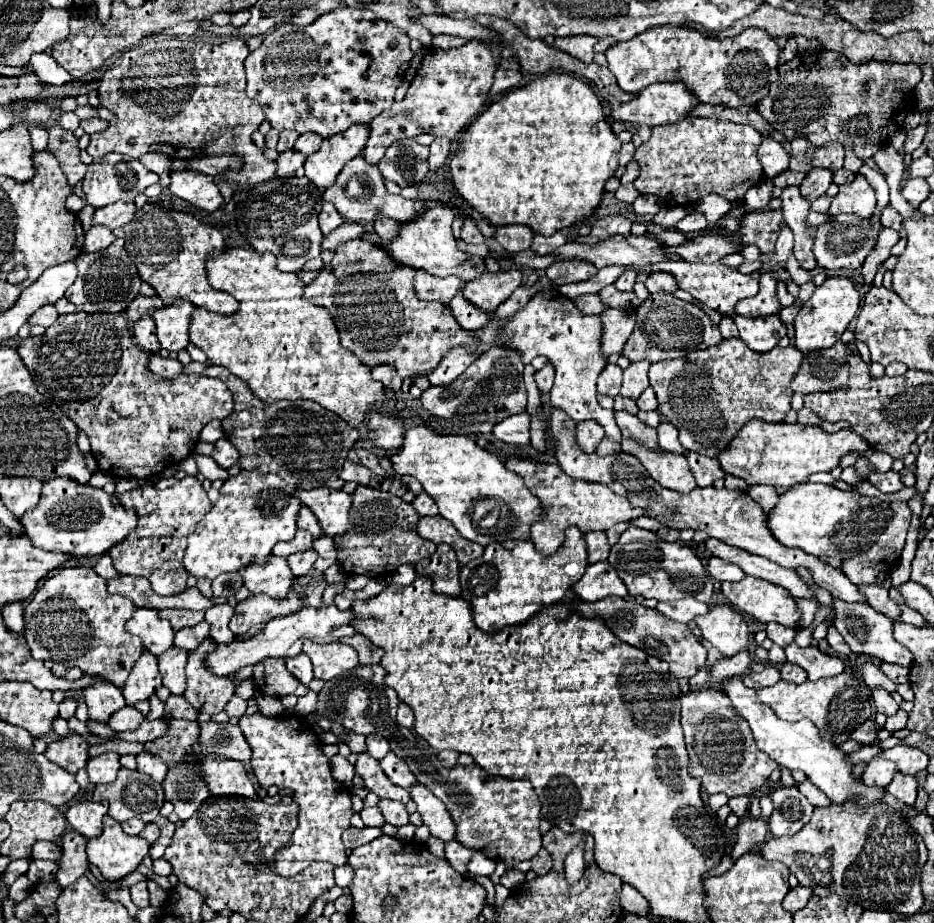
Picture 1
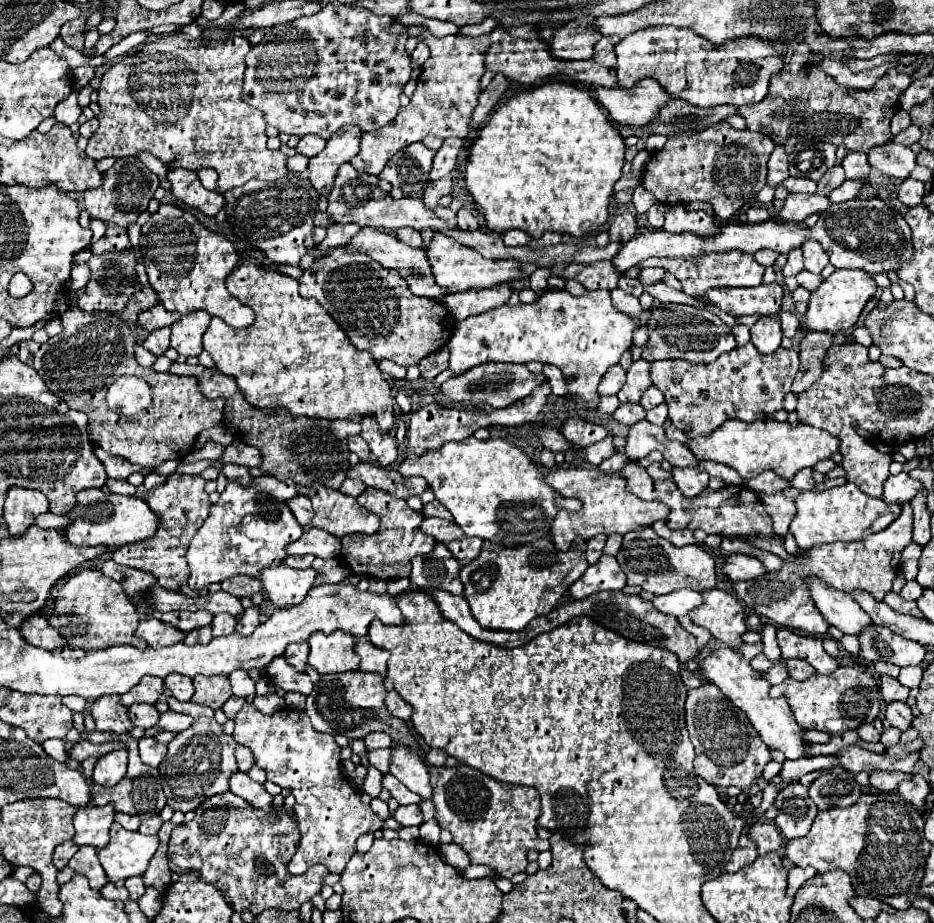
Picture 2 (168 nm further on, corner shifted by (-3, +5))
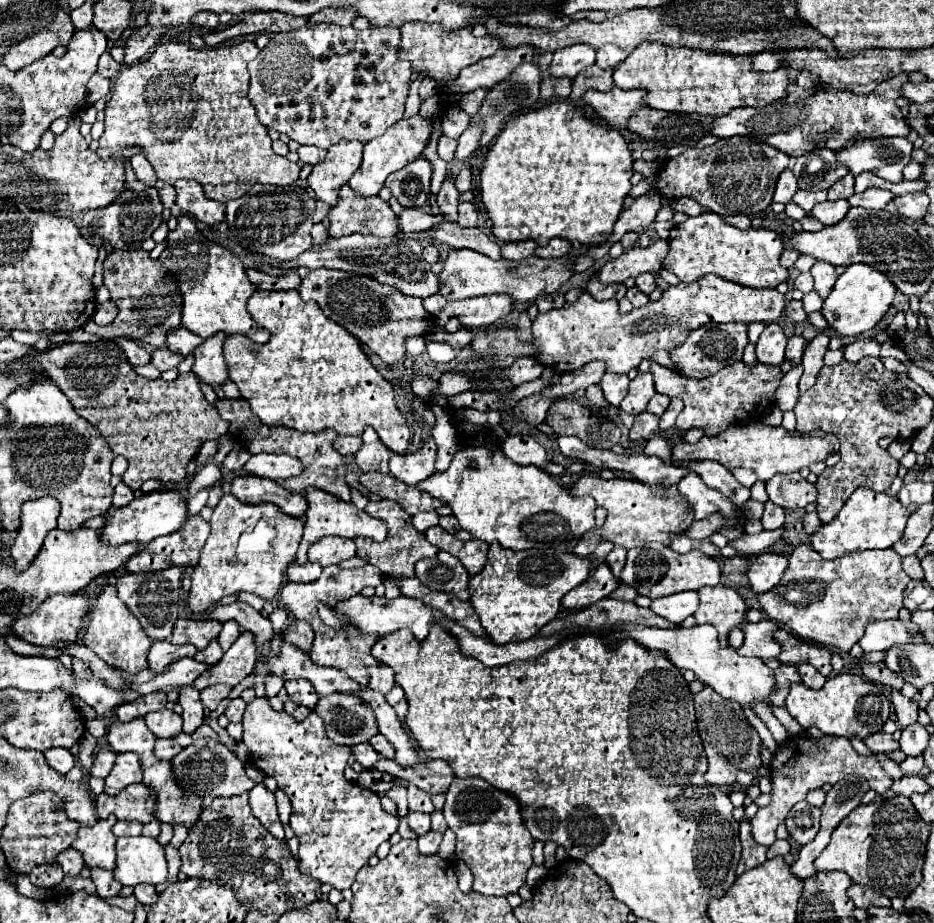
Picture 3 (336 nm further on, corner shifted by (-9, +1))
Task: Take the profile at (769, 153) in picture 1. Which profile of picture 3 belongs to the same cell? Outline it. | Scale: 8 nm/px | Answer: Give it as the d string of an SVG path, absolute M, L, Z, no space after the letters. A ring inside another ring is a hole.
M784 169L778 177L778 183L776 183L776 191L774 191L774 201L778 203L788 203L792 199L792 195L798 191L798 185L796 185L796 177L790 169Z

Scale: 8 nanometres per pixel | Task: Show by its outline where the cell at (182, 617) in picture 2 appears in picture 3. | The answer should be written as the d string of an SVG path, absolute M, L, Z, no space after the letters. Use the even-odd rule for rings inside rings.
M178 619L174 623L172 643L192 643L198 649L204 649L212 639L218 637L222 623L214 619Z

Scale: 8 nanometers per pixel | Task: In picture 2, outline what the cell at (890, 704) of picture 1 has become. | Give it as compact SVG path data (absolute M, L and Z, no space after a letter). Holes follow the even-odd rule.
M894 701L892 705L886 705L886 719L888 719L888 723L892 727L896 727L896 729L900 729L904 733L904 731L910 729L914 715L912 715L912 711L910 711L910 707L906 703Z

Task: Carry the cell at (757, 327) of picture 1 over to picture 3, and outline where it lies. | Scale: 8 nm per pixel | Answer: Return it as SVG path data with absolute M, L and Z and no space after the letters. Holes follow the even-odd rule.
M778 323L766 325L758 343L756 343L756 357L766 365L780 365L784 361L786 349L786 335Z

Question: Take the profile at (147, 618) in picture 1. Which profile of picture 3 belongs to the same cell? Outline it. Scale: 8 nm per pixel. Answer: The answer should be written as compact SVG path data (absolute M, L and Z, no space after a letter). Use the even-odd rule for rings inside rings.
M152 641L150 653L148 653L148 667L152 671L162 671L172 661L176 661L184 655L192 657L194 653L196 653L194 645L174 645L170 641Z

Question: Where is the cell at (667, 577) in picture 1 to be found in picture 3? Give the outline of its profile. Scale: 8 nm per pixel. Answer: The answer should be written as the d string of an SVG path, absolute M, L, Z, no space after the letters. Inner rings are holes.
M652 543L646 547L634 547L628 551L626 565L622 569L620 579L626 585L634 587L640 595L656 599L656 597L668 597L668 595L688 591L688 589L698 591L700 587L706 587L706 585L718 585L720 583L720 567L718 567L716 559L704 555L698 549L692 549L690 553L680 555L662 543Z

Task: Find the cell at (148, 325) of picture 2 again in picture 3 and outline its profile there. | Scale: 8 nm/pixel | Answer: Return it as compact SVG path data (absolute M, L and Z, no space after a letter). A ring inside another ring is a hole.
M178 327L178 329L170 329L170 333L166 335L166 345L182 355L188 355L192 353L198 345L202 343L202 337L198 337L196 333L190 333L188 329L184 327Z

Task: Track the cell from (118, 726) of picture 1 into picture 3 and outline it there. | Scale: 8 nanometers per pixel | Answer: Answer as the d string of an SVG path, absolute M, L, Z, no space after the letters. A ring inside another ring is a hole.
M160 709L160 711L152 711L144 717L148 729L156 735L156 737L172 737L176 733L182 731L182 717L176 715L170 709Z

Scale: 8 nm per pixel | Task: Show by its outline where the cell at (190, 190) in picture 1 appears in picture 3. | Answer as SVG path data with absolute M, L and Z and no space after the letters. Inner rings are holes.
M180 179L174 183L174 187L176 187L176 203L184 213L194 215L198 221L208 225L216 225L224 219L226 205L210 201L204 195L204 189L202 185L198 185L198 181Z

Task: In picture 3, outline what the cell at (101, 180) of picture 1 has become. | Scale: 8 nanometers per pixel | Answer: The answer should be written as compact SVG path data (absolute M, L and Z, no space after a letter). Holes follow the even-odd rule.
M132 171L126 173L126 193L114 201L114 205L106 205L102 209L88 209L82 217L80 233L90 241L110 241L114 249L138 249L144 239L152 235L152 231L162 223L162 201L158 197L156 187L150 187L144 181L138 181Z

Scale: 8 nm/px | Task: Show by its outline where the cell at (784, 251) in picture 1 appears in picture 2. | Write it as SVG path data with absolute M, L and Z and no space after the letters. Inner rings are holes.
M794 249L794 253L788 255L788 263L784 265L782 273L784 273L784 277L794 277L794 275L798 275L802 269L804 269L802 251L800 251L800 249Z

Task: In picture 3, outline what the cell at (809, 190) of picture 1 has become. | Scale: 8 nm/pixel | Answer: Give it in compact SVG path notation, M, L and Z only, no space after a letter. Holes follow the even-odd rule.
M846 175L842 177L842 181L836 181L830 191L828 191L828 201L836 201L836 199L848 199L854 193L854 175Z

